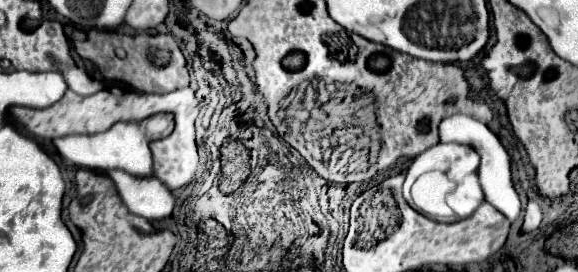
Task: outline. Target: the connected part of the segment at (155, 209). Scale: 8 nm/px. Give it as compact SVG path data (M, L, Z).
M107 171L115 181L117 191L133 215L145 217L149 221L165 219L173 211L171 191L155 177L133 177L125 171Z

